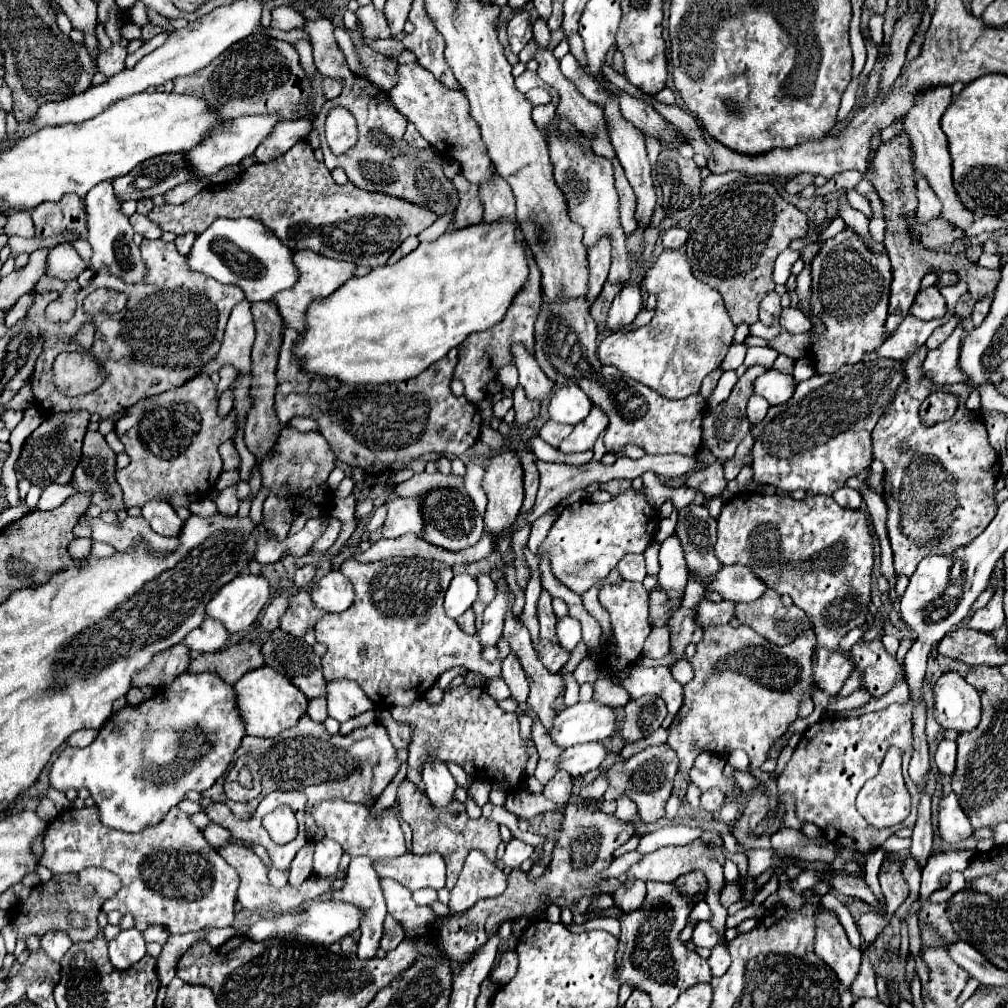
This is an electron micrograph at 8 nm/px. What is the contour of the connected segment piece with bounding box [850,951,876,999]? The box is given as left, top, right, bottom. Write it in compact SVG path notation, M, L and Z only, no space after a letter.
M864 951L864 957L862 957L860 973L858 973L856 981L852 983L850 991L852 991L852 997L854 999L860 999L860 997L876 997L876 975L874 975L874 969L870 967L868 959L866 959L866 951Z

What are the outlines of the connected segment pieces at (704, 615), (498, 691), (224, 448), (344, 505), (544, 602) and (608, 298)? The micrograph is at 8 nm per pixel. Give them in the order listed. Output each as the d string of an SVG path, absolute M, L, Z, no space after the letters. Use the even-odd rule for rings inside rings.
M702 601L698 605L698 625L700 627L708 627L708 625L726 625L730 623L732 615L734 615L734 601Z
M500 677L490 679L490 681L486 683L486 689L488 689L488 693L490 693L496 701L498 701L498 699L508 699L508 697L510 697L510 689L508 689L506 681L500 679Z
M226 441L220 445L220 455L222 455L222 471L232 471L240 465L240 457L238 457L232 441Z
M334 497L334 507L332 507L330 515L342 521L342 531L340 531L336 543L328 549L328 557L332 557L334 553L338 553L340 547L350 539L350 535L356 529L356 523L354 523L354 503L356 503L354 497L346 497L346 499Z
M542 591L538 599L538 621L540 621L540 637L556 641L556 633L554 633L556 617L552 611L552 597L548 591Z
M606 283L602 293L600 293L600 297L590 305L590 315L596 321L600 333L606 329L606 315L608 315L608 309L610 309L614 297L618 295L618 291L620 291L620 287L614 287L614 285Z

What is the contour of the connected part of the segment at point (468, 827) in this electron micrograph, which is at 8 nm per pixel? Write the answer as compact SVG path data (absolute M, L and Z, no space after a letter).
M408 779L400 783L398 789L398 805L402 811L402 819L412 827L412 853L414 855L426 855L426 853L440 853L446 863L446 888L451 890L456 884L458 875L464 865L464 859L470 849L480 849L484 855L488 855L490 861L496 859L496 847L500 843L500 831L494 821L480 817L480 819L470 819L466 815L466 807L458 801L452 801L446 811L434 811L430 807L430 801L426 799L424 793L420 793L414 783Z

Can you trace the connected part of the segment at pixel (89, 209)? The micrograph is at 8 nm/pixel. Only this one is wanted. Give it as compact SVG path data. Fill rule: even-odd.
M98 183L98 187L92 187L92 191L86 195L86 213L88 213L88 243L92 245L92 259L90 269L98 273L100 269L108 269L110 275L116 275L124 283L142 283L148 277L148 267L144 265L140 257L140 249L134 245L134 229L128 223L128 217L120 213L120 201L114 197L112 183Z

